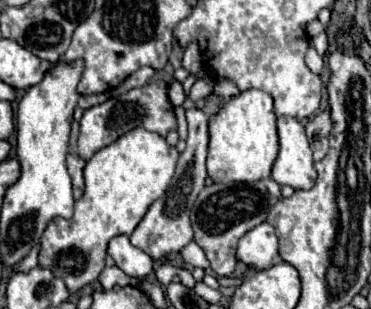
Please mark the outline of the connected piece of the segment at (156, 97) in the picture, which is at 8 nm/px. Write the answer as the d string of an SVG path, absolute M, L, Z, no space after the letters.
M150 82L142 88L134 88L118 98L110 98L104 104L98 104L84 112L80 120L80 138L78 138L78 156L84 160L90 160L94 152L106 148L108 144L116 142L122 134L130 132L134 126L144 126L152 132L158 132L160 136L166 136L170 130L176 128L176 118L172 104L168 100L168 88L160 82Z

